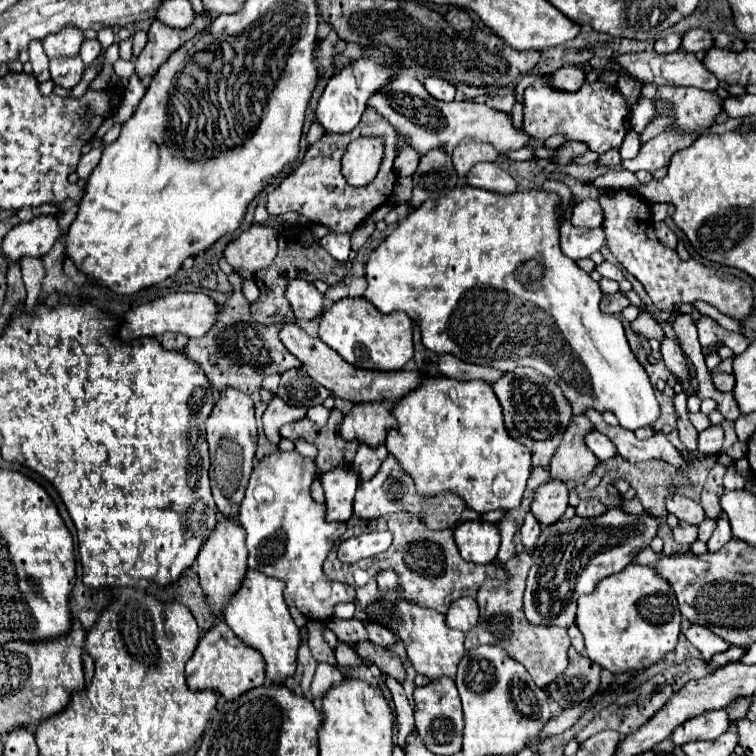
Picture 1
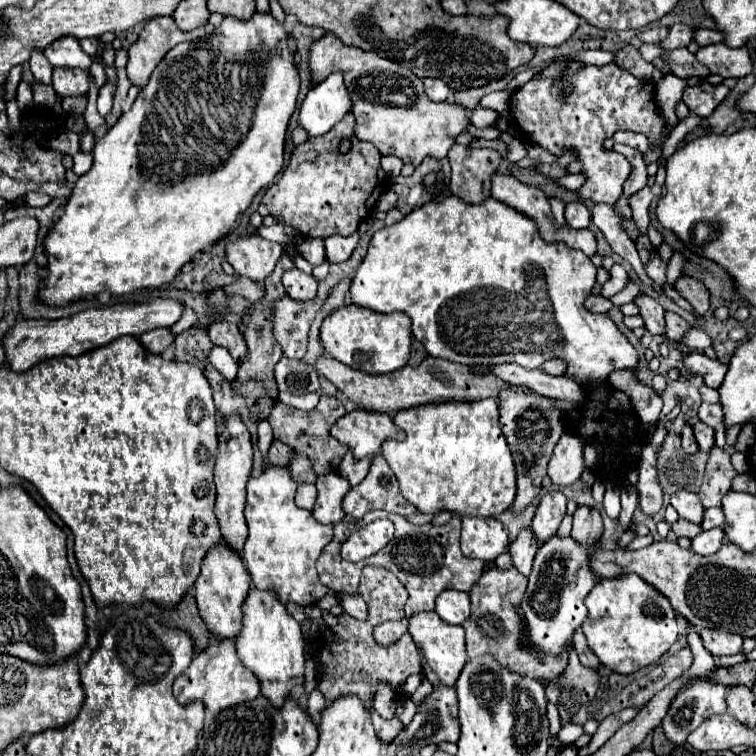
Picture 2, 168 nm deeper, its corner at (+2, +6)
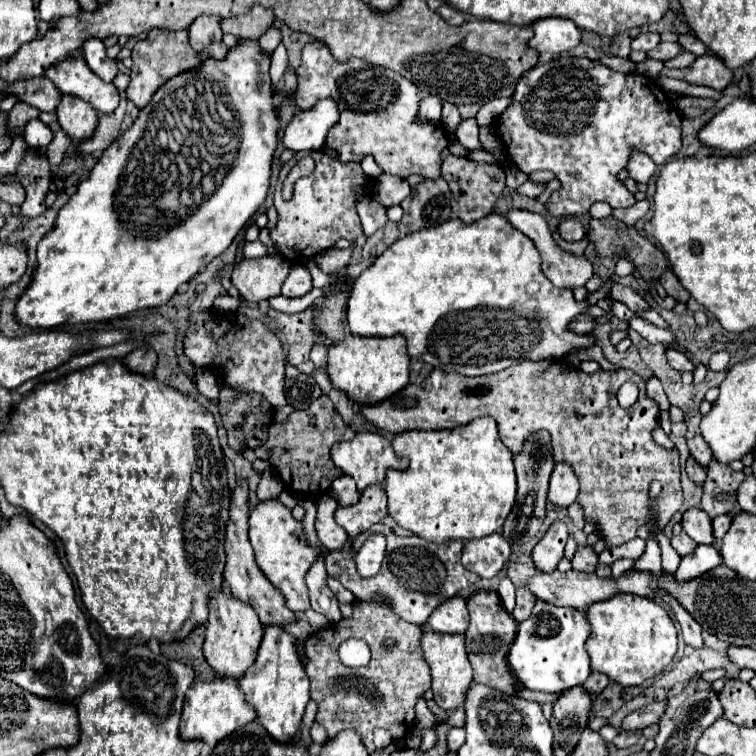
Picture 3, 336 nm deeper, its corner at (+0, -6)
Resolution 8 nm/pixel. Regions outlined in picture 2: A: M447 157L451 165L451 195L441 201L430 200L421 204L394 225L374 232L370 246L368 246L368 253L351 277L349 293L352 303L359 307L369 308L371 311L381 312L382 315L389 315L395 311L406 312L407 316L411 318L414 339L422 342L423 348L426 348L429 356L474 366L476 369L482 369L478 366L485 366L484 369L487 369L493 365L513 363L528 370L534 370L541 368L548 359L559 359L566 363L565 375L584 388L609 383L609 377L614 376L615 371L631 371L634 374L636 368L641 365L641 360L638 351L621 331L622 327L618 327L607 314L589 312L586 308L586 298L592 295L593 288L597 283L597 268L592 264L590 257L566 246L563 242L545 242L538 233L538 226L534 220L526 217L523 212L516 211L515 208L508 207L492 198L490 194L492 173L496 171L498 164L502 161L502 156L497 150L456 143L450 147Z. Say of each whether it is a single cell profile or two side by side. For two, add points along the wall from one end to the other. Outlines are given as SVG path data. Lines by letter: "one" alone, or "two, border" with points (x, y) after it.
A: two, border (451, 195), (457, 195), (467, 203), (479, 203), (491, 195)

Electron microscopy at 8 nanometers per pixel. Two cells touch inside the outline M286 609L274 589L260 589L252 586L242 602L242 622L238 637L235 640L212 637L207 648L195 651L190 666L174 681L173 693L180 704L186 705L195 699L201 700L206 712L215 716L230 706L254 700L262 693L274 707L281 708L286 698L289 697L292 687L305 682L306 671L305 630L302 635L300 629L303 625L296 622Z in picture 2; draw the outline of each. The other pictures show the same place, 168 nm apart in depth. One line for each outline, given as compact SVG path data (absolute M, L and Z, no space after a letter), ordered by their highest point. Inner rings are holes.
M251 587L244 601L242 602L242 622L239 628L238 637L235 638L235 645L238 657L242 660L247 670L254 672L259 684L261 684L261 693L270 700L274 707L281 708L293 686L301 685L305 681L305 630L302 635L302 624L288 614L286 606L280 601L274 589L260 589Z
M212 637L207 648L195 651L190 666L174 681L173 693L182 705L195 699L201 700L206 712L215 716L230 706L254 700L261 693L261 684L238 657L234 640Z

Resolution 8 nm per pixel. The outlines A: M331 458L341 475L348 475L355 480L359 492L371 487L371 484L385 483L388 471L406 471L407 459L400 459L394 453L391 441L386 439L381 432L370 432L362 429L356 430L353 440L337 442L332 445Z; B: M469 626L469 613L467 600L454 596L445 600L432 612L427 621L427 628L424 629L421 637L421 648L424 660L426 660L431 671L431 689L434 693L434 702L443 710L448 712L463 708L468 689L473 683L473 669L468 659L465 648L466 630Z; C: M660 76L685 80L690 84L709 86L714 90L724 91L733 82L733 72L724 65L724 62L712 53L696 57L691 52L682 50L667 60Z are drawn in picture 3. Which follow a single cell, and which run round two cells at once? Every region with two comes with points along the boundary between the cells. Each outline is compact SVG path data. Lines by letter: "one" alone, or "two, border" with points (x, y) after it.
A: one
B: two, border (427, 629), (442, 633), (460, 633), (462, 635)
C: two, border (696, 57), (691, 64), (682, 68), (664, 67)

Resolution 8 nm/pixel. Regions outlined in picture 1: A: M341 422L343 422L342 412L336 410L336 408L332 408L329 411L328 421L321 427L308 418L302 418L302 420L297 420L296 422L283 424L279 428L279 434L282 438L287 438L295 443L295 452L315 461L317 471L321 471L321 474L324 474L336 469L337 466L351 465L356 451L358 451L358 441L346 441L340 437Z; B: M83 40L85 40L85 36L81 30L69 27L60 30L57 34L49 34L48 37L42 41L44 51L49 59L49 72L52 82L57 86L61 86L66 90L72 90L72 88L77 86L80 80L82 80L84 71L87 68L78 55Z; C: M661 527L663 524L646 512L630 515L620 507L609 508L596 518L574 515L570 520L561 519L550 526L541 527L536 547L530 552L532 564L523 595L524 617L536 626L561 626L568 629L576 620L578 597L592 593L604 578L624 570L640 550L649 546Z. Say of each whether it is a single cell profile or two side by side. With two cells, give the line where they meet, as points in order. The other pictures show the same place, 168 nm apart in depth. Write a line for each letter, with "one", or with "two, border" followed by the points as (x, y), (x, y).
A: two, border (295, 443), (298, 440), (305, 440), (311, 443), (316, 449), (315, 460)
B: two, border (78, 57), (53, 57), (49, 59)
C: one

